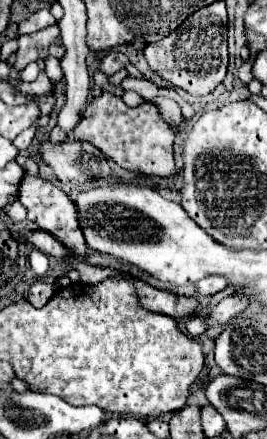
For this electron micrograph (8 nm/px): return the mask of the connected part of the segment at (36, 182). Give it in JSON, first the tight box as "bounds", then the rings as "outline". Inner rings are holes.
{"bounds":[19,176,113,284],"outline":[[[25,176],[23,182],[21,182],[21,188],[19,188],[19,202],[27,208],[27,218],[31,222],[35,222],[41,230],[49,232],[51,236],[55,236],[61,244],[67,246],[67,250],[71,250],[75,254],[75,258],[69,262],[75,270],[81,272],[81,278],[83,282],[87,284],[99,284],[103,282],[107,276],[113,276],[113,270],[111,268],[101,268],[101,266],[93,266],[85,260],[85,242],[83,242],[83,232],[79,232],[79,222],[77,222],[77,212],[75,212],[75,204],[71,202],[71,198],[61,190],[57,188],[55,184],[43,180],[41,176]]]}

